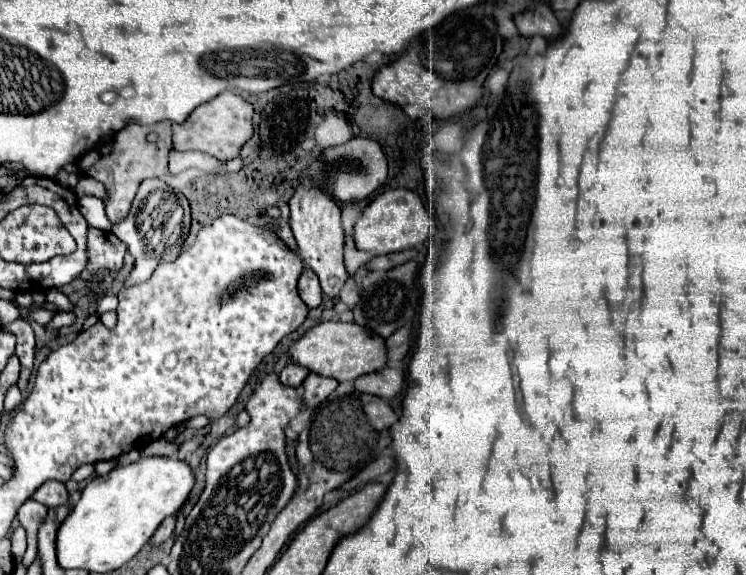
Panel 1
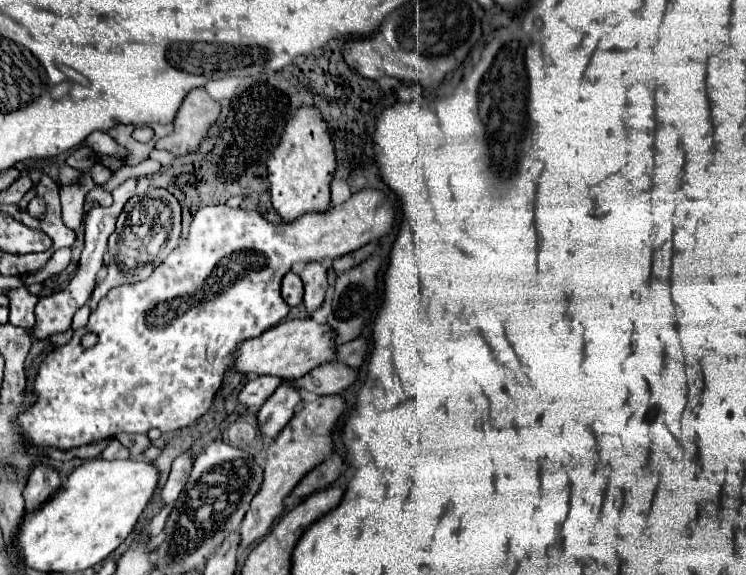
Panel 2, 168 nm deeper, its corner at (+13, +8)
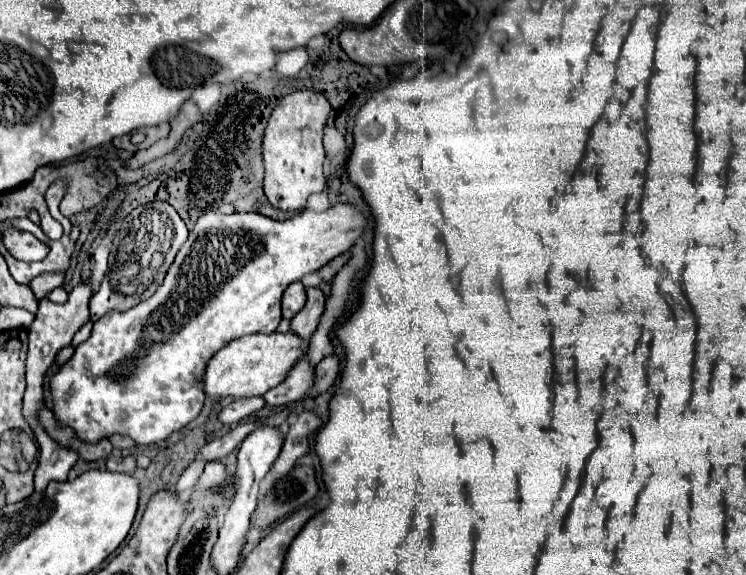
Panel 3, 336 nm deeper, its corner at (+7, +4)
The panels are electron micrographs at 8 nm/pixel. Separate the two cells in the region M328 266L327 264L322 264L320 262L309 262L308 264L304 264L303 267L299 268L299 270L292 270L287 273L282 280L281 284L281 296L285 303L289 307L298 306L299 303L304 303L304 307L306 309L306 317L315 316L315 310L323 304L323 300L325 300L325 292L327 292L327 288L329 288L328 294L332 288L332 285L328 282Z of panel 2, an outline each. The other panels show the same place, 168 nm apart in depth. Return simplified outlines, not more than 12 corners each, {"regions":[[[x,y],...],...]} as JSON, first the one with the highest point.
{"regions":[[[309,262],[297,270],[303,281],[306,317],[323,304],[328,266]],[[297,270],[282,280],[281,296],[289,307],[304,298]]]}

